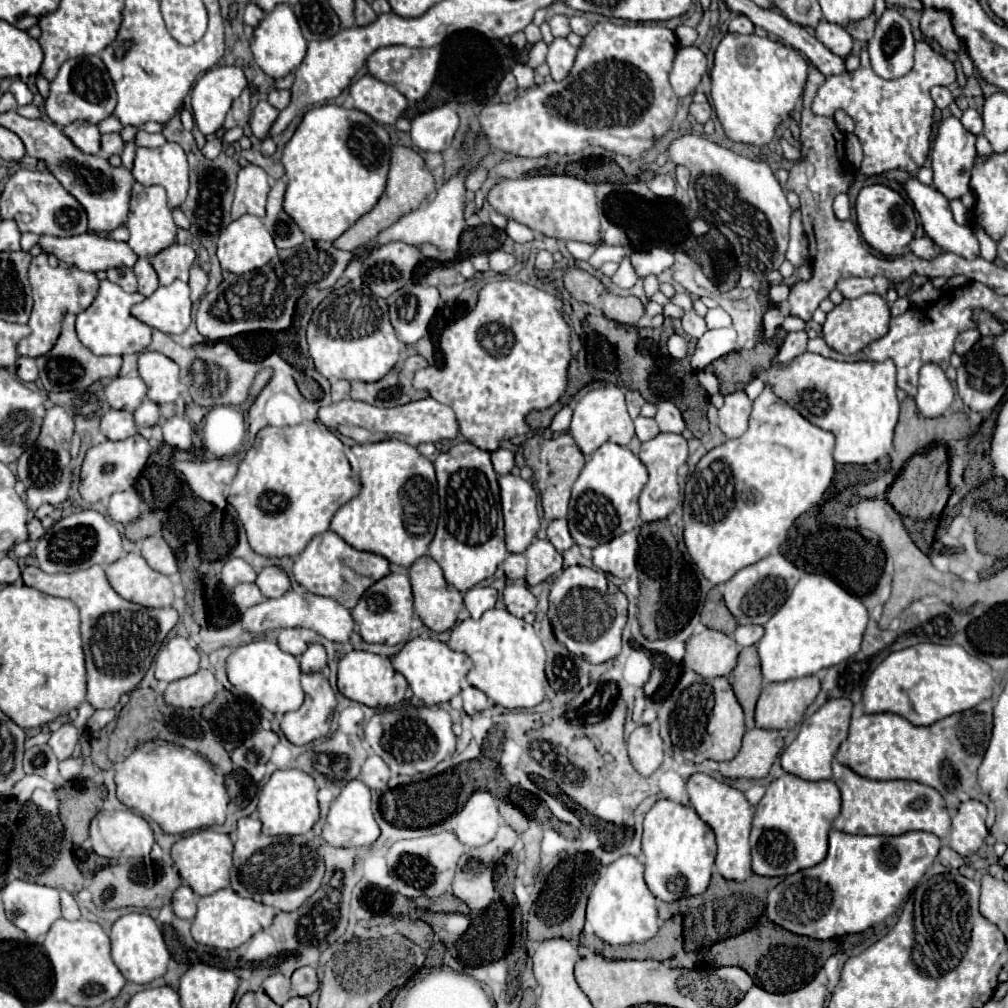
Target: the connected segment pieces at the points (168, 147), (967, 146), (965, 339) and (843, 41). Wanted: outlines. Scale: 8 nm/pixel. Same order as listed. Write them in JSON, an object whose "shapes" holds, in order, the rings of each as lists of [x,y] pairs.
{"shapes":[[[[164,143],[158,149],[136,149],[132,175],[142,185],[162,185],[168,193],[168,207],[180,207],[188,193],[188,161],[178,143]]],[[[950,115],[940,121],[936,129],[936,139],[932,145],[932,171],[934,171],[934,185],[936,189],[946,195],[948,199],[962,197],[970,189],[970,177],[976,161],[976,135],[964,129],[958,117]]],[[[966,329],[966,331],[962,331],[962,333],[958,335],[956,345],[954,345],[954,351],[956,351],[958,355],[964,355],[978,339],[980,339],[980,333],[978,333],[976,329]]],[[[820,21],[818,27],[816,27],[816,39],[832,49],[832,53],[836,53],[838,57],[848,57],[850,51],[852,51],[852,37],[844,31],[844,27],[840,25],[834,25],[834,23],[828,23],[828,21]]]]}

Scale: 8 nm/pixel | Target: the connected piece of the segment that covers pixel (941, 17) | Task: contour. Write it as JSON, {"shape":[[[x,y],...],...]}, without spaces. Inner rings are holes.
{"shape":[[[934,7],[924,9],[922,21],[920,21],[920,29],[922,29],[924,35],[934,37],[944,49],[958,51],[960,39],[954,33],[950,11],[946,11],[946,9],[934,9]]]}

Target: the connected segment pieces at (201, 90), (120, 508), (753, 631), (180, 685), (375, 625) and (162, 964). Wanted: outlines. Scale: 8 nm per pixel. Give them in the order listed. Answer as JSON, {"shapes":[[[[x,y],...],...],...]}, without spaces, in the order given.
{"shapes":[[[[214,67],[206,71],[192,89],[192,115],[204,135],[216,133],[232,103],[248,85],[240,67]]],[[[124,491],[124,493],[114,493],[108,503],[108,515],[126,525],[140,515],[140,497],[136,491]]],[[[740,625],[734,633],[734,639],[740,647],[748,647],[748,645],[756,645],[764,635],[764,627],[762,625]]],[[[200,669],[194,675],[172,681],[164,691],[164,701],[172,707],[204,707],[214,699],[218,691],[218,683],[212,671]]],[[[390,573],[384,579],[376,581],[358,601],[358,605],[352,609],[352,617],[358,625],[358,633],[368,643],[386,643],[386,645],[398,645],[406,643],[410,635],[410,621],[414,617],[412,607],[412,589],[408,575]]],[[[126,913],[122,915],[110,931],[112,941],[112,961],[122,971],[122,975],[132,983],[152,983],[166,973],[170,953],[166,949],[164,937],[156,921],[146,913]]]]}

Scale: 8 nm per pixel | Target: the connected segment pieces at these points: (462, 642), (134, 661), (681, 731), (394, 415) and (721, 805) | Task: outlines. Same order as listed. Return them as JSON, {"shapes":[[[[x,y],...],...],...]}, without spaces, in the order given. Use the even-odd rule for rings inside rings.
{"shapes":[[[[490,609],[480,619],[464,619],[462,623],[452,627],[452,635],[448,641],[448,647],[454,651],[464,651],[472,659],[472,669],[468,673],[468,683],[484,691],[494,703],[506,707],[506,709],[532,709],[544,701],[544,663],[546,663],[546,651],[542,647],[540,637],[536,635],[534,627],[526,623],[520,617],[514,617],[508,609]]],[[[94,565],[80,573],[56,573],[48,575],[38,567],[26,567],[22,571],[24,585],[34,587],[46,595],[72,599],[80,609],[82,619],[82,643],[86,653],[88,673],[88,703],[94,709],[114,707],[124,693],[138,687],[146,675],[154,655],[162,641],[178,621],[178,613],[172,607],[142,607],[122,599],[104,577],[104,569]]],[[[684,671],[670,697],[660,703],[658,709],[660,737],[676,753],[688,761],[700,763],[704,759],[728,761],[738,755],[744,737],[744,711],[734,695],[726,677],[708,679],[694,671]]],[[[426,397],[420,401],[410,401],[406,405],[398,405],[392,409],[380,409],[374,405],[368,405],[364,401],[344,399],[338,403],[332,403],[328,407],[322,407],[318,411],[318,419],[330,429],[338,431],[348,437],[360,439],[360,443],[366,443],[366,433],[372,435],[372,441],[378,441],[380,435],[404,439],[408,445],[422,445],[422,443],[438,443],[442,439],[456,439],[458,435],[458,423],[454,417],[454,411],[436,401],[434,397]]],[[[704,773],[690,775],[688,781],[686,781],[686,791],[688,791],[690,803],[696,809],[696,813],[700,815],[700,819],[704,819],[716,835],[716,843],[718,843],[716,869],[718,869],[718,873],[724,879],[746,881],[752,875],[748,835],[750,835],[754,805],[744,797],[742,791],[738,791],[738,789],[726,785],[726,783],[720,783],[714,777],[704,775]]]]}

